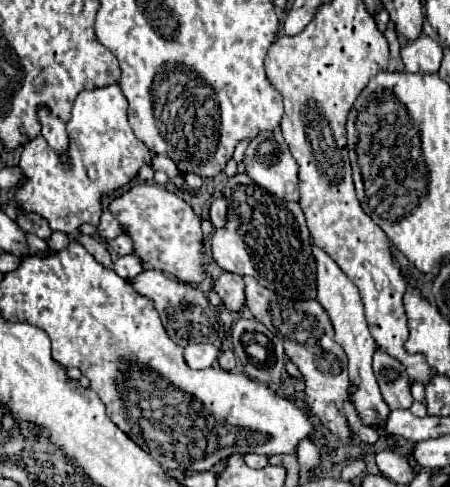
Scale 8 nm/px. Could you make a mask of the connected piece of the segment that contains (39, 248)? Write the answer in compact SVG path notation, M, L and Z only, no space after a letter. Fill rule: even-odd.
M25 234L25 238L27 238L27 246L29 246L29 254L37 254L37 256L43 256L43 254L51 252L51 250L49 250L49 246L45 244L45 240L37 238L35 234Z

